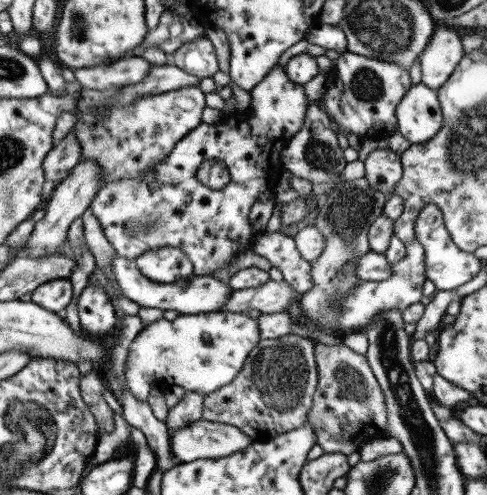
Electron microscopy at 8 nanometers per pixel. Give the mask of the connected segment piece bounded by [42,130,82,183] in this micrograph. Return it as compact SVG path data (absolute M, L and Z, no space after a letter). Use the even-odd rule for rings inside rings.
M72 130L46 154L42 162L45 180L62 182L82 159L80 152L82 152L82 147L78 143L78 136L75 136Z

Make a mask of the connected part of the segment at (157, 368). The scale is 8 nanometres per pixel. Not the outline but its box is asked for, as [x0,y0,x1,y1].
[124,310,260,401]

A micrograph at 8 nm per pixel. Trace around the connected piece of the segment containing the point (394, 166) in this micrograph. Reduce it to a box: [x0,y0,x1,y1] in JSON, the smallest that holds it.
[364,148,403,194]

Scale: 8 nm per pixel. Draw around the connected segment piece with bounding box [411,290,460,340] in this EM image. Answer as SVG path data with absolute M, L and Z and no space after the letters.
M454 290L436 291L431 301L425 306L422 318L416 323L416 328L411 335L411 340L424 339L428 332L434 330L440 322L443 321L446 308L452 300L458 300L460 297Z

